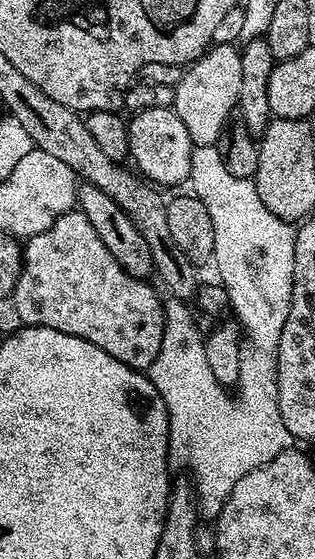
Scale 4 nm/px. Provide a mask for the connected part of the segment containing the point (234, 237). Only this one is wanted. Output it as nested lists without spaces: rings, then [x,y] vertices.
[[[217,145],[195,146],[191,152],[189,187],[193,197],[202,200],[210,213],[214,227],[214,252],[212,258],[216,262],[216,270],[220,273],[219,281],[228,293],[228,305],[235,321],[242,327],[246,341],[240,356],[240,381],[235,387],[236,398],[231,398],[229,391],[210,370],[204,351],[202,330],[192,323],[192,314],[185,303],[171,296],[163,299],[164,331],[162,332],[162,348],[158,348],[158,356],[154,364],[146,371],[149,380],[158,388],[168,413],[168,460],[173,467],[185,466],[192,473],[191,485],[196,492],[196,505],[199,513],[214,520],[222,512],[234,484],[246,476],[246,472],[254,472],[254,468],[262,468],[262,464],[270,464],[274,456],[293,445],[291,432],[282,424],[282,412],[278,408],[278,384],[276,383],[276,349],[282,336],[282,328],[286,324],[288,304],[292,301],[294,288],[294,244],[296,230],[293,223],[284,222],[274,216],[258,196],[253,179],[234,176],[221,158]]]

